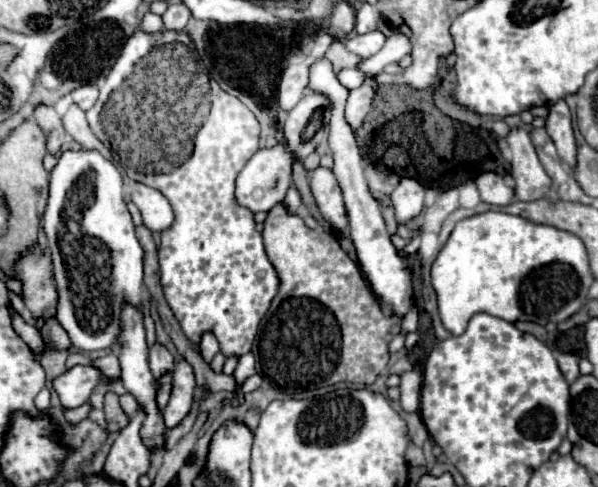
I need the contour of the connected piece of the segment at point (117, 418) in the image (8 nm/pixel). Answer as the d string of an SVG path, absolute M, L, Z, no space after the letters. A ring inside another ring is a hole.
M113 392L105 394L105 420L107 420L107 432L119 432L129 422L119 406L119 396Z

